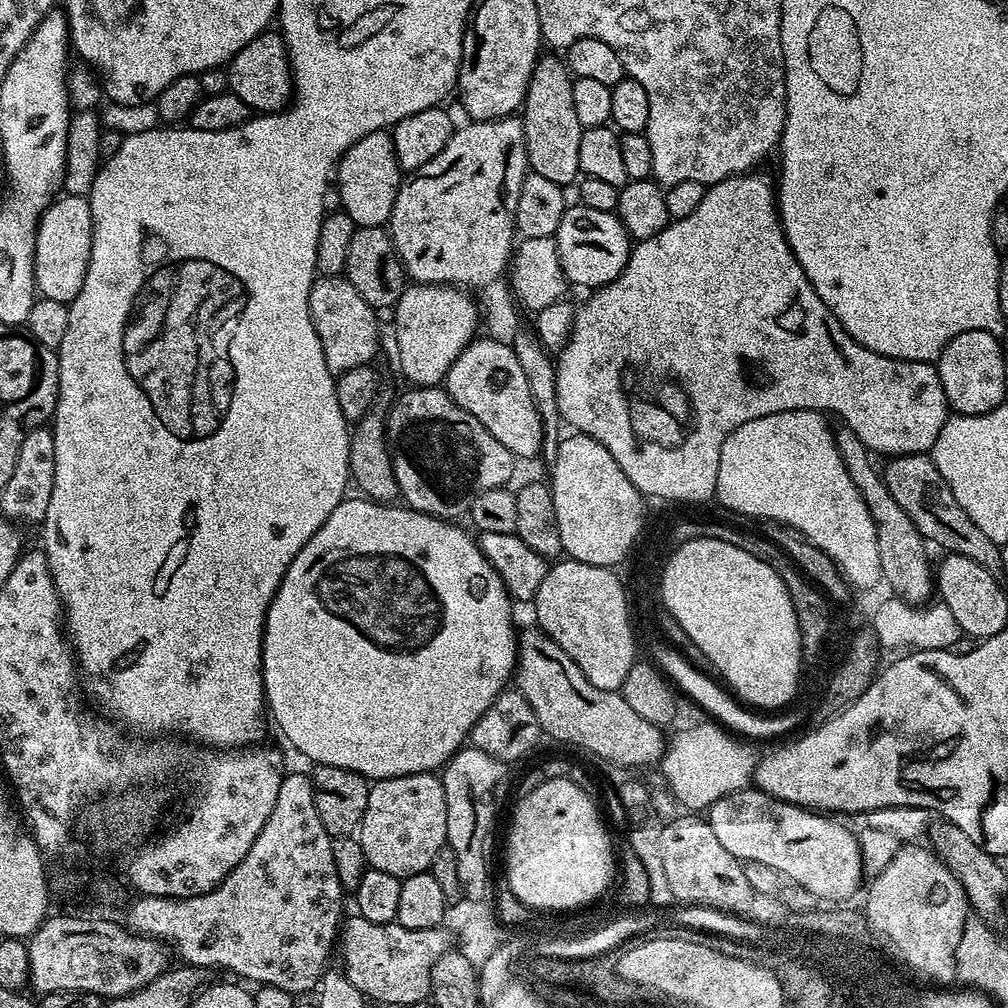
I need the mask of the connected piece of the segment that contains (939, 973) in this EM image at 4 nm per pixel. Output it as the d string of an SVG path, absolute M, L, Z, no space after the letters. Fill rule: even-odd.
M904 844L897 847L894 858L871 880L867 885L868 901L862 907L871 930L881 932L918 975L932 980L928 982L936 986L951 985L951 980L957 979L958 942L970 919L968 895L955 874L931 848Z

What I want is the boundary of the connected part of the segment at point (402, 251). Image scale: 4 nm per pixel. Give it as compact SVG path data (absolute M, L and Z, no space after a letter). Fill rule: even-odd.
M513 114L500 120L474 120L465 125L453 131L442 154L434 154L426 166L401 183L386 225L407 279L418 284L451 284L465 290L481 290L505 275L514 255L512 236L517 235L518 194L522 194L522 182L530 171L523 119Z

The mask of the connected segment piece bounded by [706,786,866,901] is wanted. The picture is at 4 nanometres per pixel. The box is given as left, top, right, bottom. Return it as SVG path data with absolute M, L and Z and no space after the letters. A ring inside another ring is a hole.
M749 786L741 792L733 792L731 796L718 798L718 802L707 808L706 819L710 830L714 830L714 835L718 837L719 844L725 850L730 850L734 858L741 862L762 862L770 866L776 871L777 877L784 879L785 876L789 885L802 886L817 901L848 900L859 890L860 883L861 888L865 883L864 859L857 833L852 833L850 829L834 821L837 819L827 818L819 811L787 804L784 800L767 796L755 786Z

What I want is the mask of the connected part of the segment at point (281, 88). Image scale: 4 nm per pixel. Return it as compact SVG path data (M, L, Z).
M266 30L258 38L246 42L238 54L228 61L227 91L233 92L253 113L271 114L288 107L294 96L292 65L288 63L288 47L279 31Z

